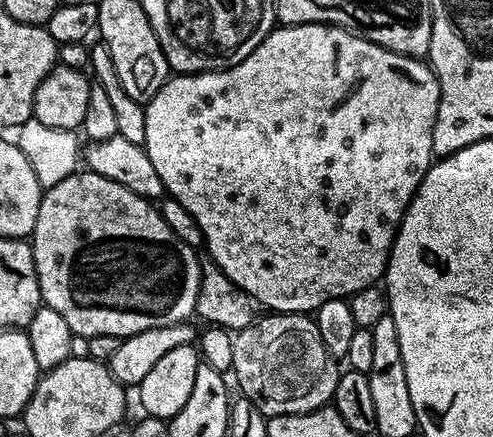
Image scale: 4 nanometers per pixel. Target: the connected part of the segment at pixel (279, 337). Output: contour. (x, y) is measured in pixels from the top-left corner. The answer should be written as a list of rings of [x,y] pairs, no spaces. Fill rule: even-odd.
[[[264,313],[249,328],[238,331],[232,337],[232,375],[239,385],[238,393],[251,401],[267,419],[286,414],[304,414],[320,410],[334,399],[341,366],[337,359],[325,348],[321,332],[314,317],[306,314]]]

